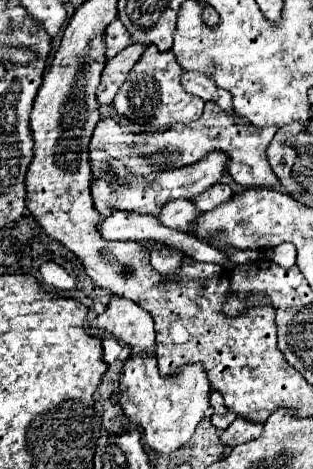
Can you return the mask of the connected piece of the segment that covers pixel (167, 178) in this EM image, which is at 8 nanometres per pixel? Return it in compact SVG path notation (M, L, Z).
M210 152L204 160L192 164L192 166L184 166L184 168L176 168L176 170L168 170L168 172L154 172L150 176L126 176L126 178L118 178L118 180L98 178L98 180L92 180L90 192L92 192L94 208L102 216L110 216L114 210L130 210L130 212L144 212L144 214L158 216L164 204L168 204L176 198L192 200L194 196L206 192L206 188L210 188L212 184L216 184L222 178L224 168L226 168L226 154Z

